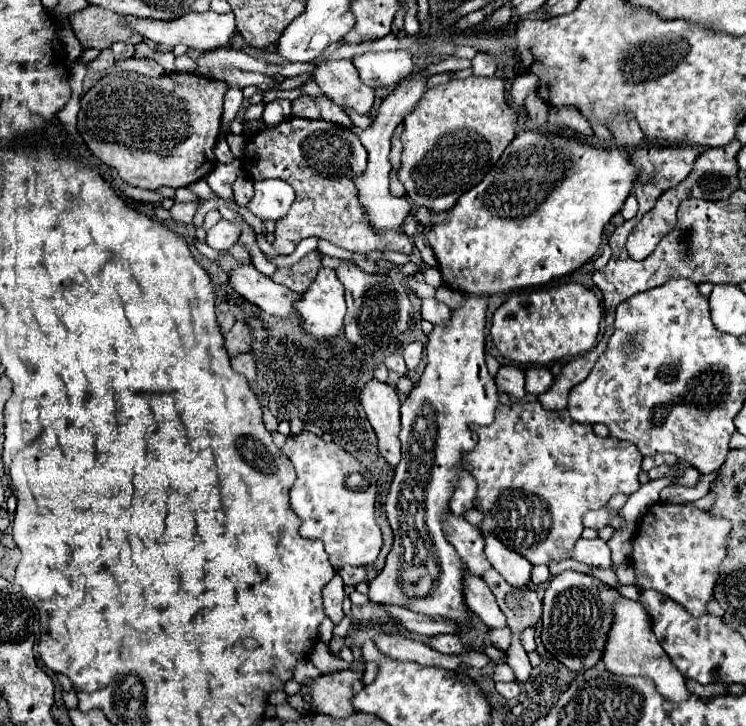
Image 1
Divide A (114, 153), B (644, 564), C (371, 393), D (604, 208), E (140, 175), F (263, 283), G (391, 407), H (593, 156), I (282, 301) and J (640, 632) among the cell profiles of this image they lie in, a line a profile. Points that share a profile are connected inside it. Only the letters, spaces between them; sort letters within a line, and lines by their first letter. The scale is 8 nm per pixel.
A E
B
C G
D H
F I
J

